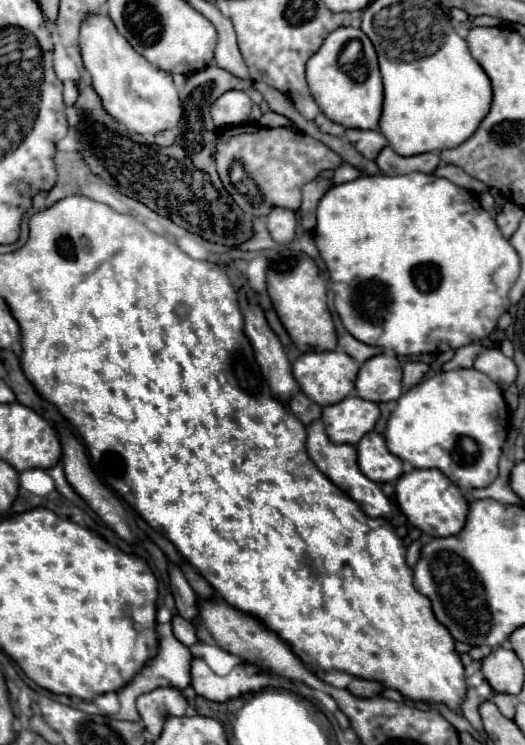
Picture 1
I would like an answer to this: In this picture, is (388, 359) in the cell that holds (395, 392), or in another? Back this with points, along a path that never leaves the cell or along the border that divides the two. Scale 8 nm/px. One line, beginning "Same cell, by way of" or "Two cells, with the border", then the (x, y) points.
Same cell, by way of (380, 372)

